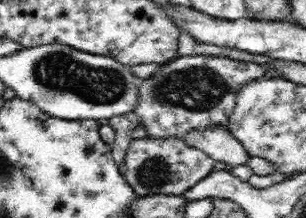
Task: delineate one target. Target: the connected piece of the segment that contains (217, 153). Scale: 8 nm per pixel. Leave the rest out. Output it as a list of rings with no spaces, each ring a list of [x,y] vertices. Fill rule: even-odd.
[[[211,123],[207,127],[193,127],[184,135],[191,147],[202,149],[214,161],[237,166],[244,164],[250,155],[243,142],[223,123]]]

